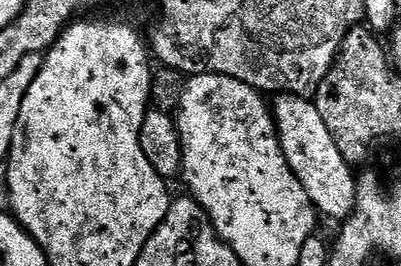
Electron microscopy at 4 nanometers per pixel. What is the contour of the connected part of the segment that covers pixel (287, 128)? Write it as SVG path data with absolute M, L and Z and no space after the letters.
M277 94L271 103L270 111L276 123L276 137L280 139L280 147L284 159L294 172L298 184L312 201L317 215L328 218L347 220L352 216L356 206L356 183L352 178L353 167L338 152L338 144L330 136L330 130L318 116L315 101L298 94Z

